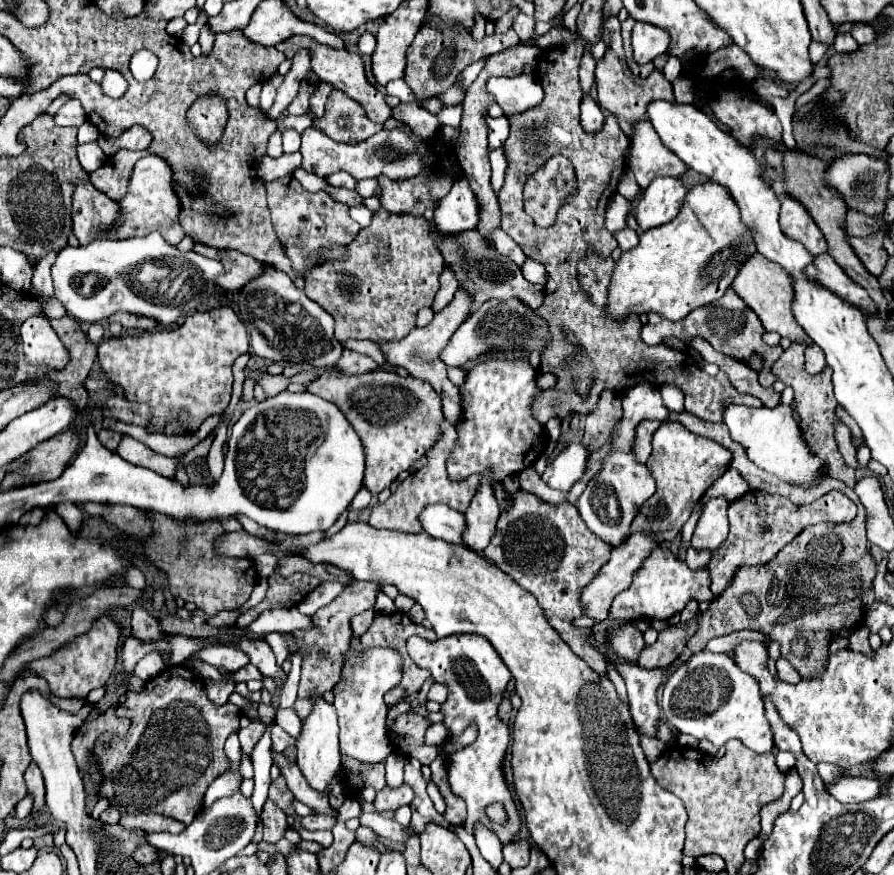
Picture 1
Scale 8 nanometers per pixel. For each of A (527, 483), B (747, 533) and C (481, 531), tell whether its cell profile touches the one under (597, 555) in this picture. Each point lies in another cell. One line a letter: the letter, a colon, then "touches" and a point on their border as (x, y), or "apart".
A: touches (541, 497)
B: apart
C: touches (493, 535)

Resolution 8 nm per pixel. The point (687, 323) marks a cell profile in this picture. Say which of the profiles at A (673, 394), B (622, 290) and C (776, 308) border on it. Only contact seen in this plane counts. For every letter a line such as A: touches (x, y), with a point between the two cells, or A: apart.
A: apart
B: touches (690, 312)
C: touches (749, 306)

